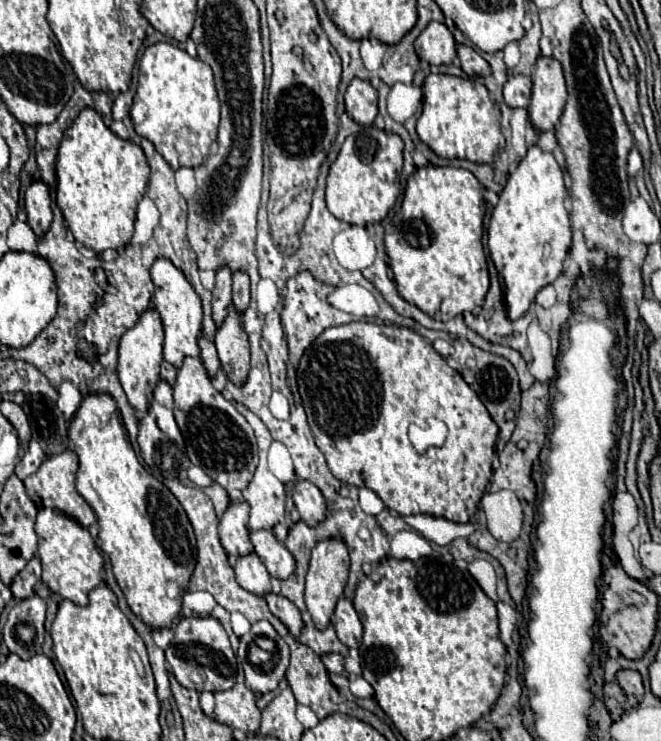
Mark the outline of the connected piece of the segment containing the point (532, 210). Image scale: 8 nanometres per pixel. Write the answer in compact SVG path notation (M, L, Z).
M531 145L517 169L509 175L487 229L487 245L501 277L499 281L509 319L527 313L537 291L543 285L553 283L563 271L563 261L571 247L571 223L569 211L565 209L565 197L567 187L563 169L555 155L543 151L539 145Z

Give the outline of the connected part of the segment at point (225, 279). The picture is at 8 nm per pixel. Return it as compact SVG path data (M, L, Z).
M221 265L217 269L217 283L213 289L213 319L217 325L227 315L227 305L231 303L231 277L233 271L229 265Z

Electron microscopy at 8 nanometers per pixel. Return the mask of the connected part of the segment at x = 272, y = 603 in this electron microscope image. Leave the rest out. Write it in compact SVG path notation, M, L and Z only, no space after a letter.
M265 593L265 601L271 609L271 613L275 617L279 617L291 631L291 635L299 635L299 629L303 627L303 619L301 619L301 613L299 609L295 607L295 603L291 603L287 597L283 595L277 595L277 593Z

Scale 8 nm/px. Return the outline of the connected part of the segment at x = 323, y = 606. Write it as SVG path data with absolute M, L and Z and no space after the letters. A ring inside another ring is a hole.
M327 539L327 541L319 541L313 551L311 551L311 561L309 561L309 571L307 571L307 583L305 583L305 603L307 609L313 617L313 623L323 629L327 627L337 599L343 595L345 583L347 583L347 575L349 575L349 551L347 551L347 543L343 539Z

